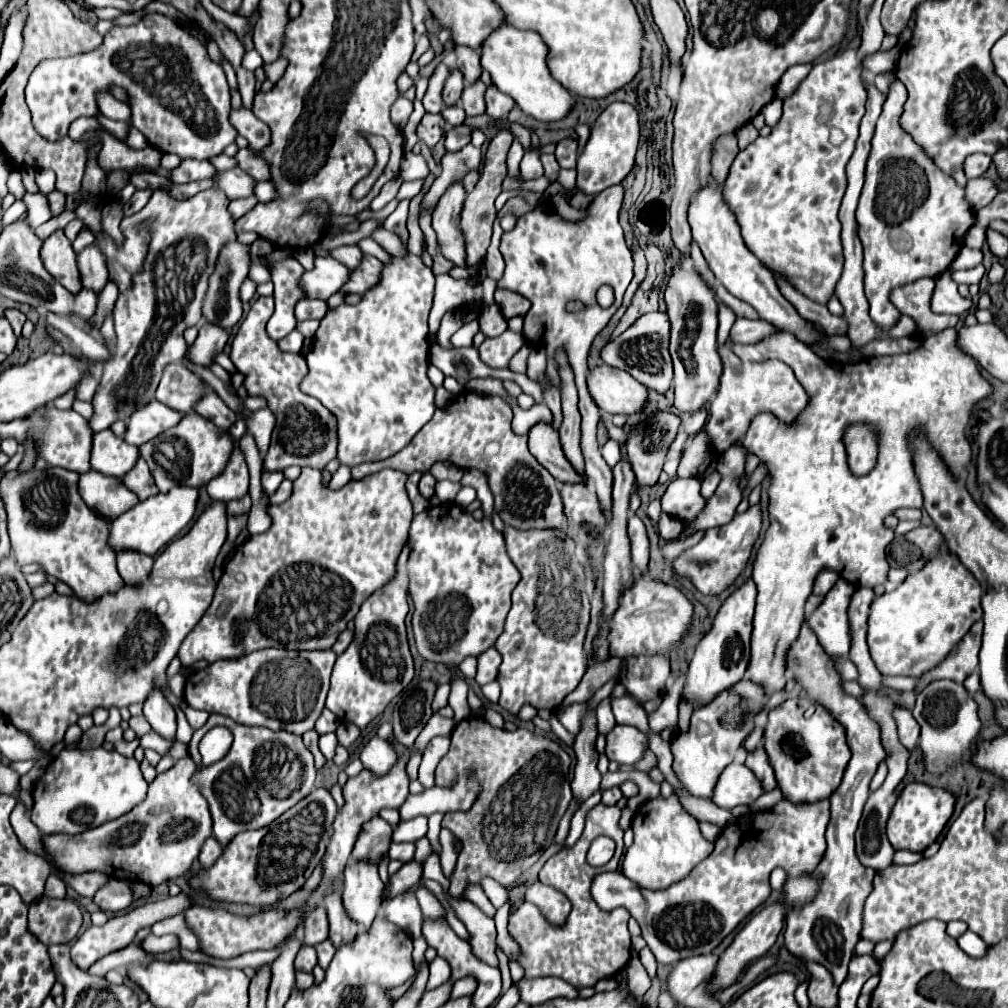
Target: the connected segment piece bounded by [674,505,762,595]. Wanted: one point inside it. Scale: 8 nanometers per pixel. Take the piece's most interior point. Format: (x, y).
(718, 558)

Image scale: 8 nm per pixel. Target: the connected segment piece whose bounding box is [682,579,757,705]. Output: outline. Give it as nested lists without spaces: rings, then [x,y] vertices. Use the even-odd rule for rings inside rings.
[[[748,579],[742,583],[718,609],[712,629],[700,639],[696,645],[694,657],[688,667],[688,685],[682,691],[682,697],[686,697],[692,705],[706,705],[710,703],[720,691],[730,689],[734,683],[738,683],[744,677],[744,671],[750,663],[750,647],[744,647],[744,639],[748,641],[748,635],[752,631],[752,617],[754,617],[754,605],[756,605],[757,589],[754,581]]]

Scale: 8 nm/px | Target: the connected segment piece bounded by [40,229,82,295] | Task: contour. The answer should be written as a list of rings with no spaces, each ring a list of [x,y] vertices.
[[[62,229],[52,233],[44,241],[40,255],[42,255],[42,263],[44,263],[46,271],[60,285],[64,285],[74,295],[82,289],[80,273],[78,273],[78,265],[76,265],[76,253],[74,253],[74,249],[72,249],[72,245],[66,239]]]

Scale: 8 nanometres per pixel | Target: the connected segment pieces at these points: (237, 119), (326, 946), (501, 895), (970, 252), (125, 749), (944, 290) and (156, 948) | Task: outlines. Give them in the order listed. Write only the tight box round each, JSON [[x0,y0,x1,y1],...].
[[230,107,270,153],[316,939,334,971],[480,878,508,909],[951,245,982,270],[108,735,140,757],[932,271,972,315],[138,935,178,955]]

